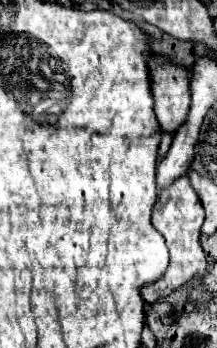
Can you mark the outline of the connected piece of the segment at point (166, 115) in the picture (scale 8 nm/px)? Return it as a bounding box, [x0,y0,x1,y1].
[150,56,190,136]

